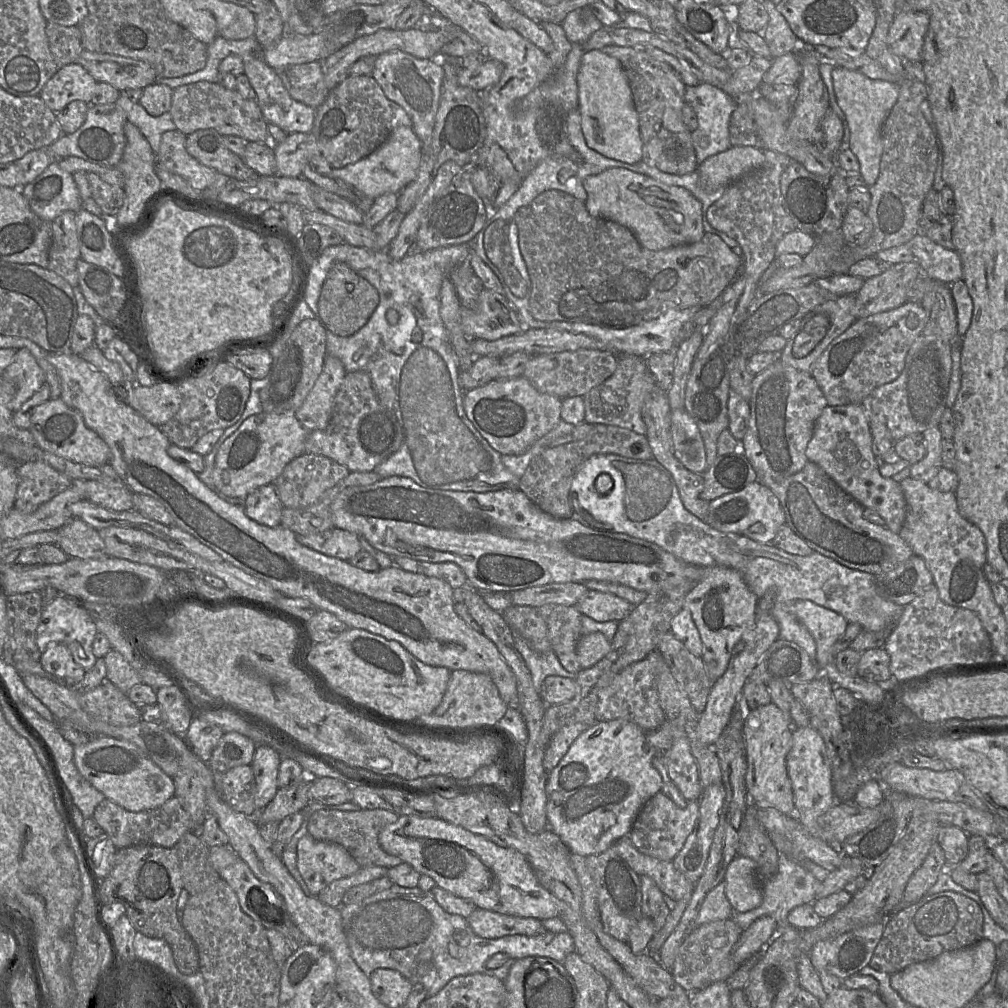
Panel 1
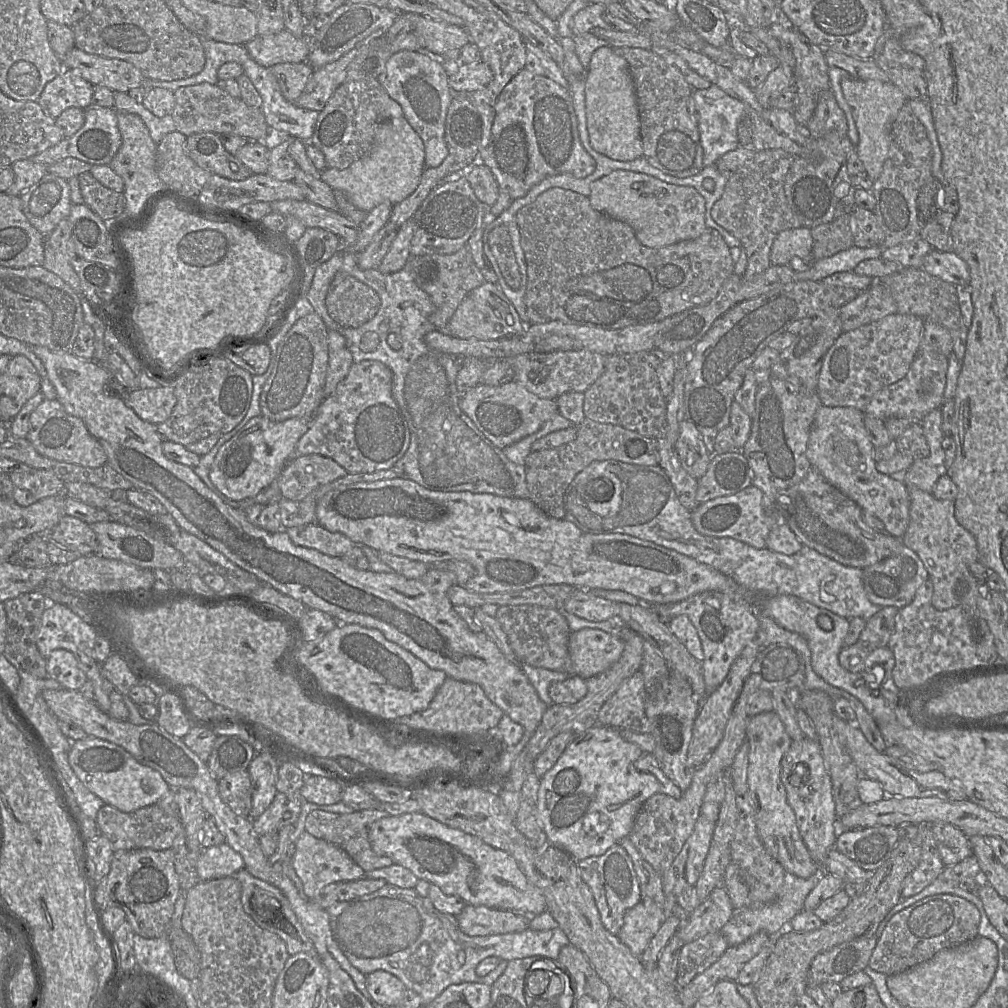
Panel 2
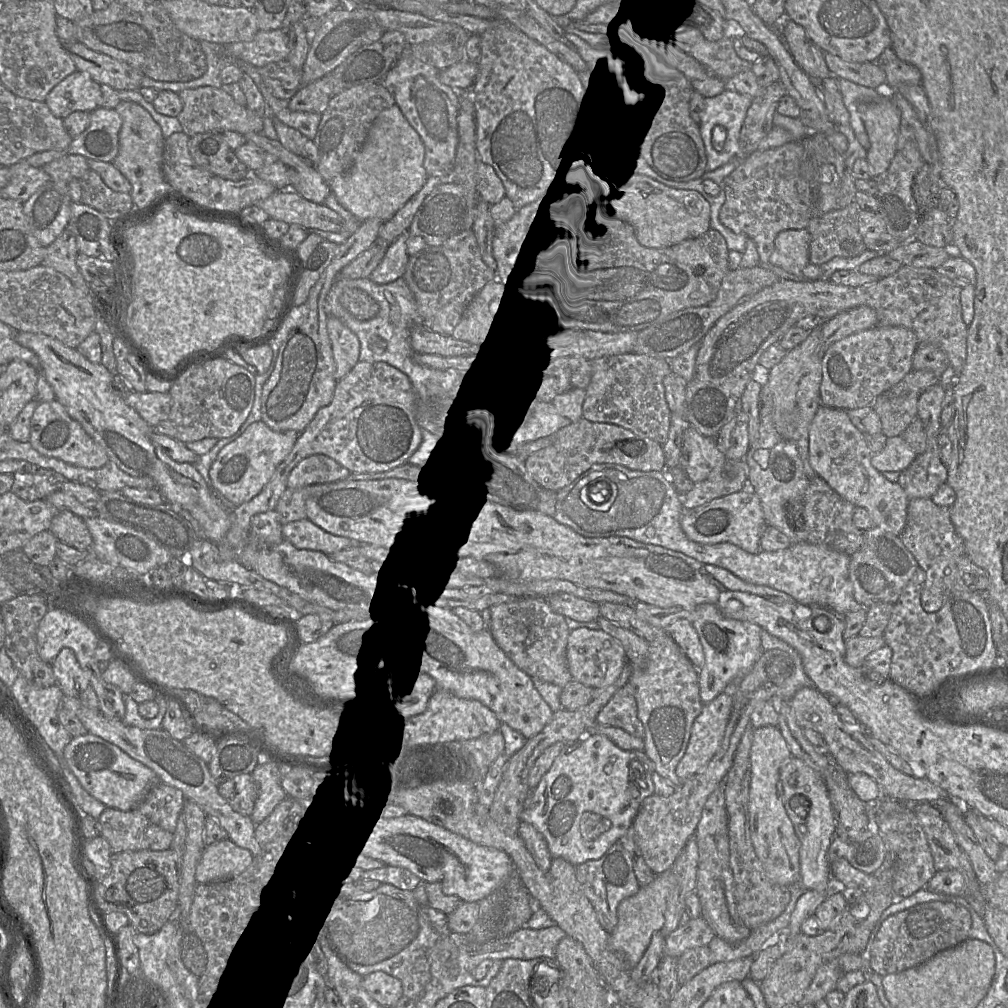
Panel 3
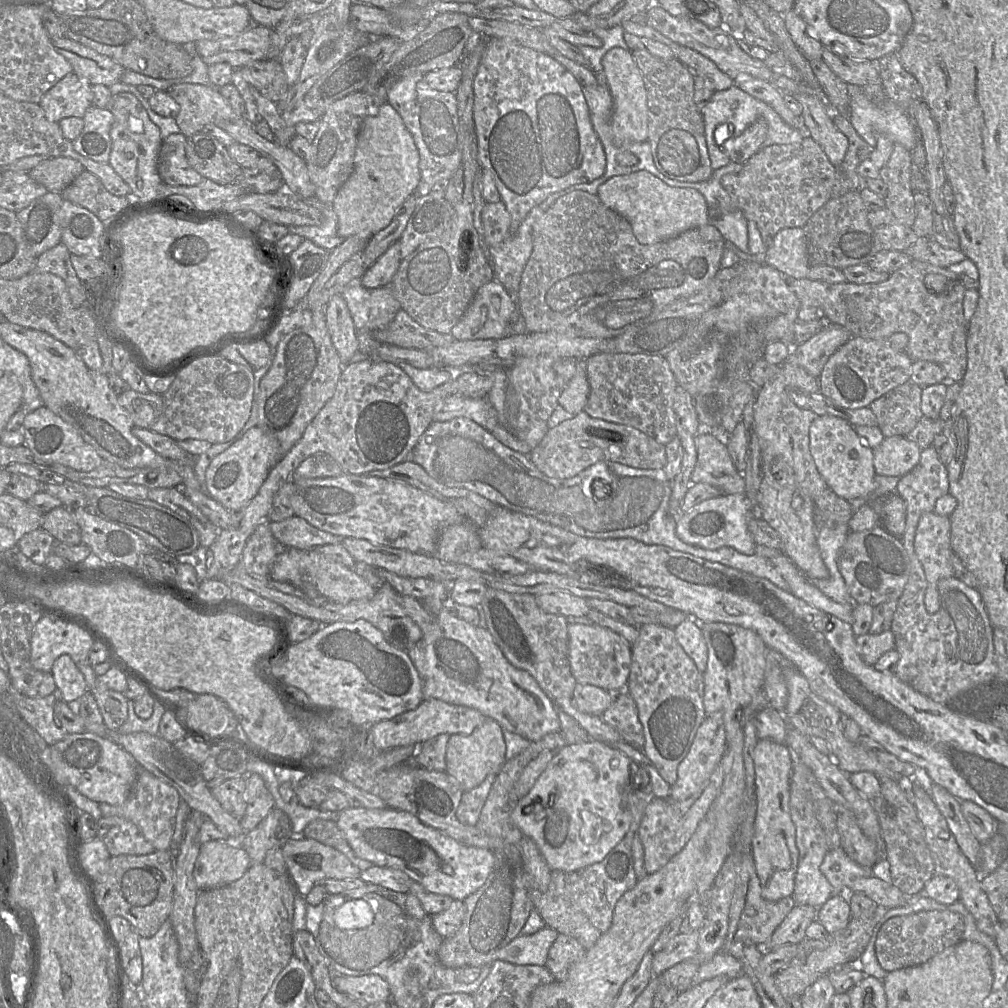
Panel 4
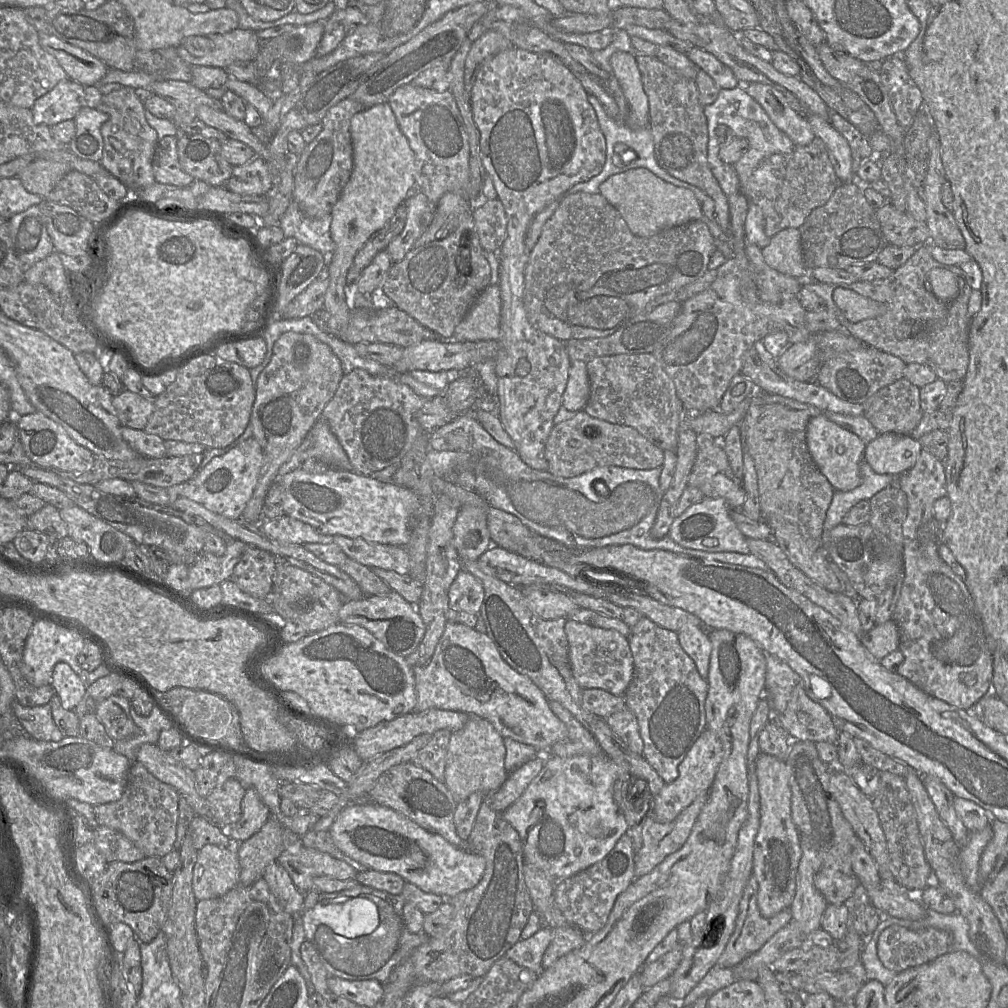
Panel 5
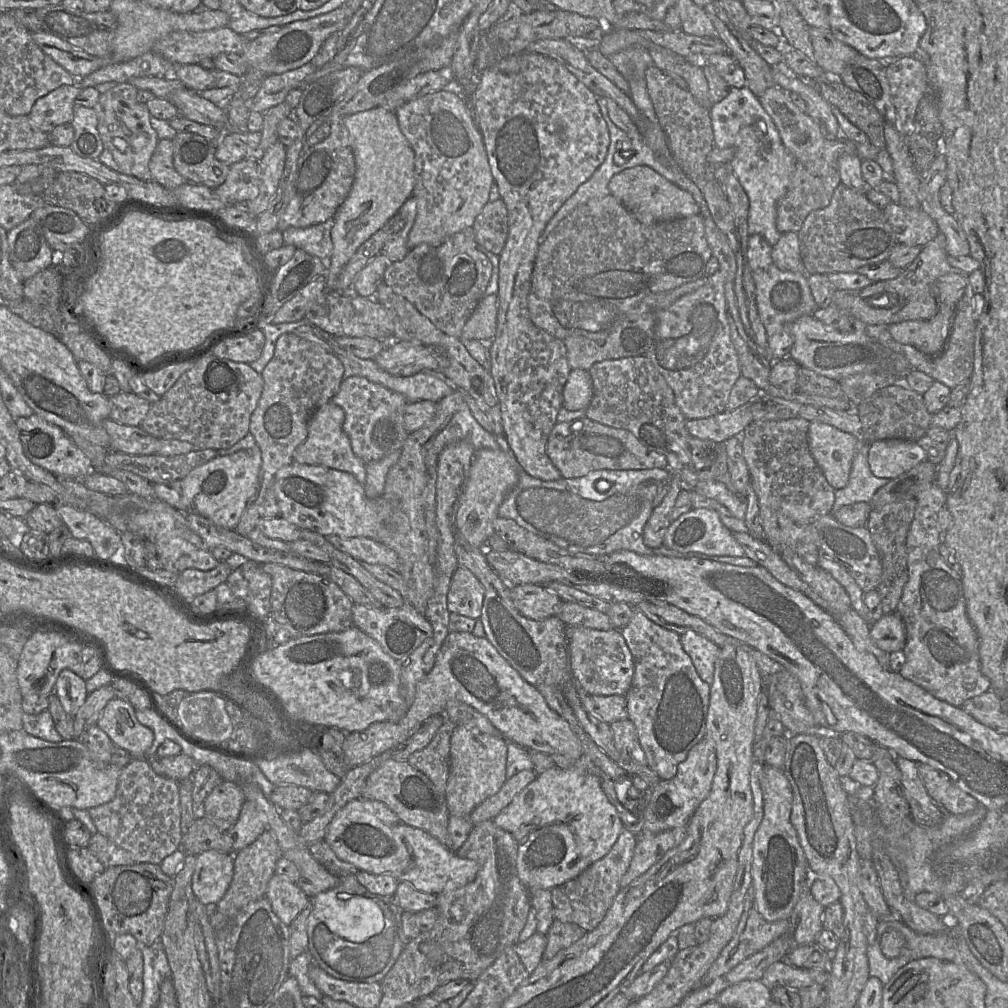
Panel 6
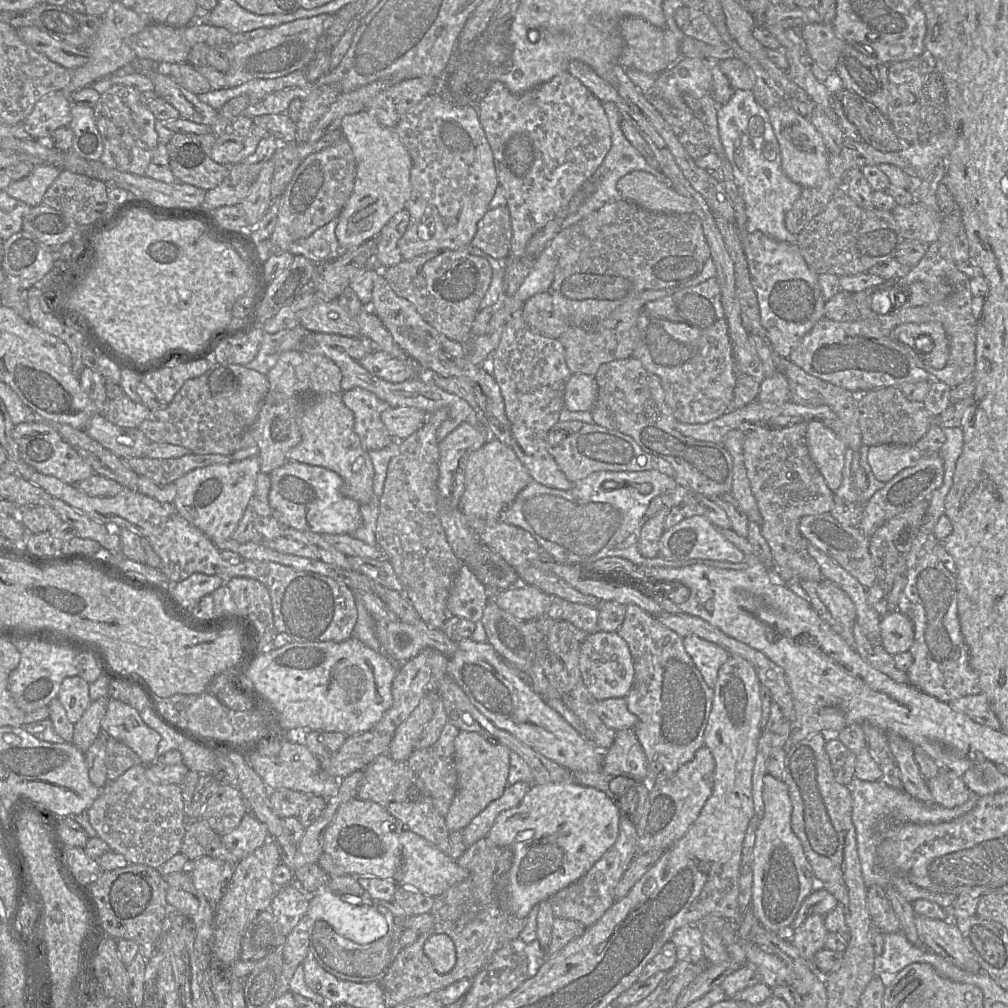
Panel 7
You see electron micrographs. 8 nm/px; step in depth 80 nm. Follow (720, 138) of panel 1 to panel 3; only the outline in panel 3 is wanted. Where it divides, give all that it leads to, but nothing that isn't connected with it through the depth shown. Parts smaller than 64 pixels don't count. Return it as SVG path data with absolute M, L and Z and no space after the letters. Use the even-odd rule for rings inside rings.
M727 87L718 95L705 97L704 108L699 119L699 125L707 156L707 171L713 171L739 156L740 132L744 124L747 111L752 104L752 100L752 96L739 93L731 87ZM716 126L722 126L725 129L725 133L722 133L722 135L724 134L724 139L721 143L723 144L721 150L717 150L712 142L713 129Z

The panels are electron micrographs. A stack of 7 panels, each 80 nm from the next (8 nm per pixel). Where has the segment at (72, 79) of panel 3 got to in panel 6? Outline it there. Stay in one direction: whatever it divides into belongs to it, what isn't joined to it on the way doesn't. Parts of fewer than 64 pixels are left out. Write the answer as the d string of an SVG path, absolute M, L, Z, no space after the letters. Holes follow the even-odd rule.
M78 83L62 85L37 99L28 114L31 126L35 130L50 133L56 126L71 123L75 99L80 90Z

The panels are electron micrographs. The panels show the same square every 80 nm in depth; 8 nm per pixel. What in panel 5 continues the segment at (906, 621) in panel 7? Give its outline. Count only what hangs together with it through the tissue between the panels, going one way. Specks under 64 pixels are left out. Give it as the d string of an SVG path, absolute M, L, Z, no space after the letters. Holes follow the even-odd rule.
M893 619L875 626L867 633L864 633L860 641L869 654L880 661L888 654L899 650L899 631Z

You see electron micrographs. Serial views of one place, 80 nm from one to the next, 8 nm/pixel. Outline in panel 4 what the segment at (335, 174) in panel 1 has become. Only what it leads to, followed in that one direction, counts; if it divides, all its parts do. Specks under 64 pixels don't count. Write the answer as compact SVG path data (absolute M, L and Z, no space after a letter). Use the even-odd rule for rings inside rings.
M389 104L364 119L357 137L354 168L333 201L337 234L343 239L353 235L372 237L389 225L399 207L421 183L419 152L401 116Z

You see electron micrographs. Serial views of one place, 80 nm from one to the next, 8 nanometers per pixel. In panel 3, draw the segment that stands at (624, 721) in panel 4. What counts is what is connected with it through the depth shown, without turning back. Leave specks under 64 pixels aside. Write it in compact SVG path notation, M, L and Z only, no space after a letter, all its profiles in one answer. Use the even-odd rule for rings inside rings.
M629 682L603 706L597 716L597 723L621 728L635 737L644 739L645 731L638 718L634 688Z

